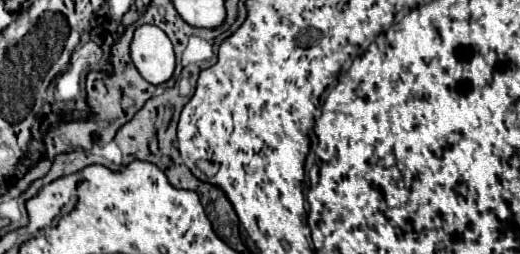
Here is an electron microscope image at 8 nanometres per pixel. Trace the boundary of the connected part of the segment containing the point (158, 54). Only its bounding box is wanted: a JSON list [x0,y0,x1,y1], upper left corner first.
[131,25,175,85]

